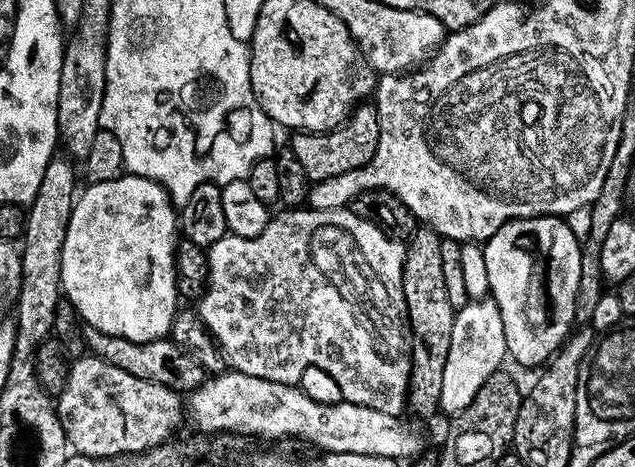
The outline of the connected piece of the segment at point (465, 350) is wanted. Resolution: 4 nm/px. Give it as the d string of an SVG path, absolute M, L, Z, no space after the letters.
M491 298L469 301L464 309L454 315L451 347L444 366L443 387L440 388L439 411L453 416L466 408L480 390L481 384L501 369L502 360L506 357L504 322L500 317L499 306Z

